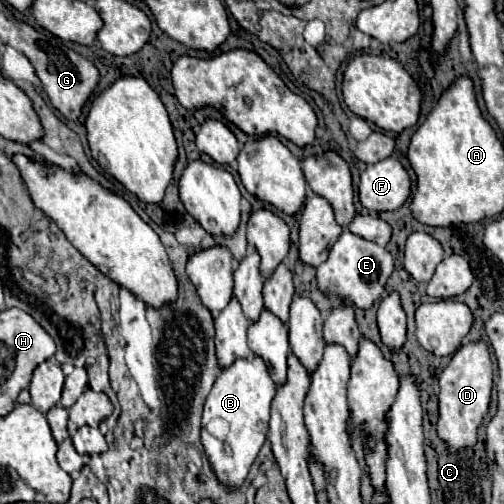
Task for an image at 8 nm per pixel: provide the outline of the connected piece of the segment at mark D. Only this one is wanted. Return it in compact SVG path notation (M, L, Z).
M483 340L469 342L461 346L447 368L441 372L439 378L439 436L451 446L451 450L461 450L463 446L473 446L477 442L477 428L487 414L489 396L493 386L493 366L489 358L489 348Z

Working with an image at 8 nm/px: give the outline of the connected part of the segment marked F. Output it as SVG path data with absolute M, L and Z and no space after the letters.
M397 156L369 164L361 172L359 200L367 210L397 210L411 194L411 178Z

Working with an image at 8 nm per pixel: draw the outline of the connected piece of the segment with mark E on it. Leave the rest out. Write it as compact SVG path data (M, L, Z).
M343 230L339 240L331 246L329 258L317 268L317 282L319 288L327 294L337 294L347 298L357 308L371 308L373 300L377 300L383 290L389 274L393 272L393 256L385 246L369 242L361 236Z

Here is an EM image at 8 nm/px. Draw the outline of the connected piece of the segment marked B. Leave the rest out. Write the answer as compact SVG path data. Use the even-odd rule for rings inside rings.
M261 356L237 358L231 366L223 368L219 378L213 384L213 390L207 396L203 410L203 428L201 440L209 462L221 482L235 488L253 464L259 454L259 448L265 442L269 428L269 410L275 396L275 382L269 376L269 368Z

